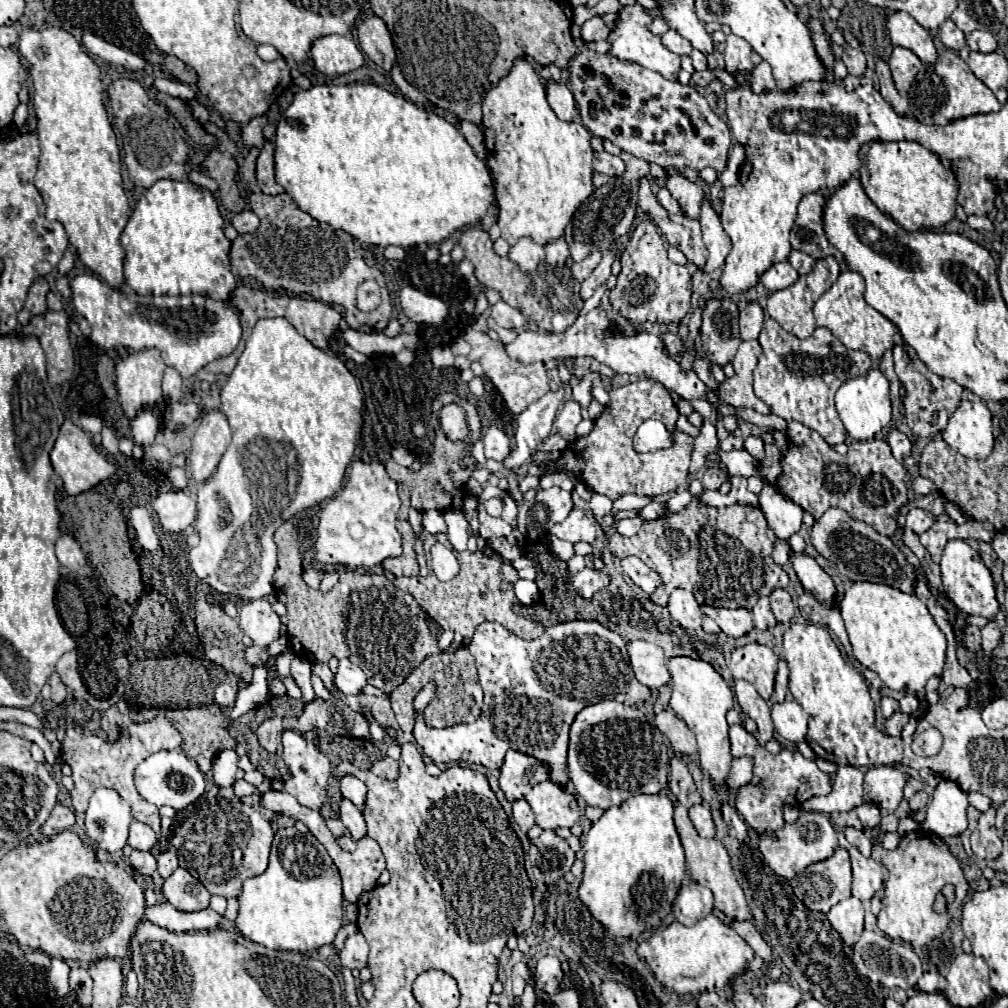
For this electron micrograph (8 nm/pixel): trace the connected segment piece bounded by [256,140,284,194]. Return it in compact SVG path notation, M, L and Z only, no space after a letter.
M264 142L258 162L256 162L256 178L258 178L258 186L264 194L280 194L284 192L284 188L280 184L276 184L274 180L274 142Z

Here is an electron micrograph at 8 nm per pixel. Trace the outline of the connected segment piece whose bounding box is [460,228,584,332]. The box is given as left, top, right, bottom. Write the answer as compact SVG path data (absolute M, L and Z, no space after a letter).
M480 228L466 230L460 238L460 246L464 248L466 258L474 264L476 278L486 288L500 292L506 304L520 310L528 320L540 326L544 332L564 332L578 318L584 300L580 298L580 282L572 276L568 262L564 266L550 266L544 262L534 272L524 272L518 268L518 264L512 264L512 260L500 258L494 252L490 236Z

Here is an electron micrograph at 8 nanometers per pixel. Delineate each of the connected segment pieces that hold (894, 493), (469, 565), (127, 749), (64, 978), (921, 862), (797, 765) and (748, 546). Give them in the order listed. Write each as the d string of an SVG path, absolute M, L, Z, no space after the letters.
M790 420L786 428L788 450L782 454L782 474L776 482L778 492L784 498L790 498L802 510L810 512L818 520L828 508L840 506L852 518L862 520L884 536L892 536L896 528L894 512L908 502L906 488L906 468L892 456L884 440L866 440L852 442L846 456L836 454L824 438L802 426L800 422Z
M480 550L474 554L468 552L454 552L454 554L460 562L460 572L456 578L448 582L440 582L432 572L426 577L402 576L394 580L396 588L412 594L430 618L434 618L442 628L450 628L454 632L452 650L456 650L460 644L466 646L472 640L474 630L486 620L502 624L506 630L510 630L522 640L534 640L544 634L544 626L540 622L528 620L512 610L516 604L516 596L512 584L500 580L500 556L486 556Z
M164 716L156 718L152 722L146 722L146 724L134 724L132 728L128 728L128 736L120 736L120 740L116 744L108 744L106 740L102 740L98 736L86 736L78 728L68 728L66 730L66 738L62 742L60 758L72 768L74 790L70 792L70 796L72 796L72 806L74 806L76 814L84 814L86 812L88 800L90 800L90 796L92 796L94 790L98 790L98 788L114 788L130 804L132 816L136 820L148 824L156 834L160 834L161 817L159 809L156 806L152 806L152 804L148 804L136 792L132 776L134 776L134 768L140 764L141 758L150 756L152 752L178 748L180 742L182 742L182 736L172 726L172 722L166 720Z
M52 958L52 968L48 970L48 982L56 988L58 996L68 994L68 964L60 958Z
M914 830L906 834L896 850L882 852L882 864L888 868L888 880L884 882L886 896L882 900L882 910L876 916L878 928L888 938L898 938L914 948L928 944L932 938L940 936L950 920L948 912L934 912L934 898L946 886L960 886L964 874L960 870L958 860L950 854L948 846L932 832Z
M732 724L730 726L730 744L732 744L732 756L752 756L754 758L754 778L750 784L742 786L736 792L734 806L738 814L746 820L750 828L756 832L766 832L766 830L776 830L784 826L782 820L782 806L792 804L800 806L804 800L812 796L826 796L830 788L830 776L824 774L814 760L804 758L798 750L782 750L780 754L770 754L764 746L756 742L752 734L744 730L742 724Z
M692 498L684 510L644 522L638 534L628 538L612 532L608 540L616 558L638 556L648 568L660 574L662 584L650 596L658 606L666 604L674 588L682 588L692 592L698 604L740 608L742 600L742 606L748 608L750 600L758 600L758 590L764 584L764 558L772 556L776 536L768 528L760 508L740 504L732 508L712 508L704 506L700 498Z

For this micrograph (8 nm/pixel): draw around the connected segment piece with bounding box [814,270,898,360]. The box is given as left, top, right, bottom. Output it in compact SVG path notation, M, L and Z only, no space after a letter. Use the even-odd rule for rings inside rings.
M844 270L832 284L832 288L814 304L814 318L818 326L828 328L846 348L864 350L870 354L872 360L880 358L884 350L894 346L892 338L898 332L898 328L886 316L882 316L878 310L866 304L864 278L852 270Z

